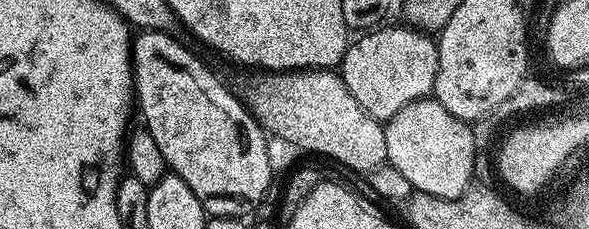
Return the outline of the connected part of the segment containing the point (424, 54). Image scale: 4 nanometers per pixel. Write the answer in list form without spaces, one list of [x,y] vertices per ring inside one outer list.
[[[384,24],[376,27],[348,44],[343,62],[337,66],[338,72],[343,78],[345,87],[349,87],[349,95],[357,99],[357,103],[373,119],[380,123],[391,120],[397,111],[401,111],[409,103],[430,98],[435,92],[435,80],[437,79],[437,59],[439,58],[439,46],[434,36],[428,35],[424,30],[408,27],[406,24]]]

